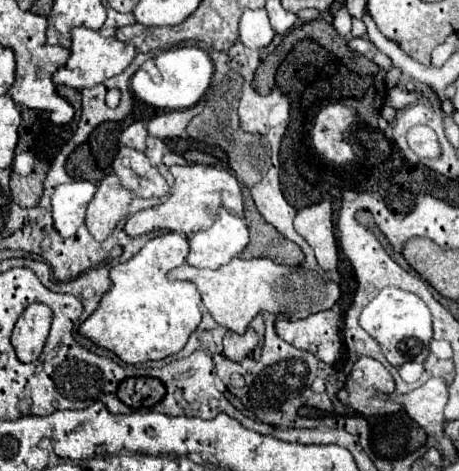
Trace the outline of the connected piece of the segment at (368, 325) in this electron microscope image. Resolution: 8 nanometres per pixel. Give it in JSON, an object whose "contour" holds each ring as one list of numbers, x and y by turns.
{"contour":[[385,287,381,293,363,309,359,325,379,341,387,361,395,367,417,361,423,363,429,355,429,341,431,341,431,313,429,307,413,293,397,289,397,287]]}

